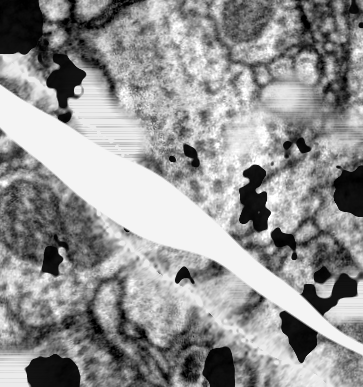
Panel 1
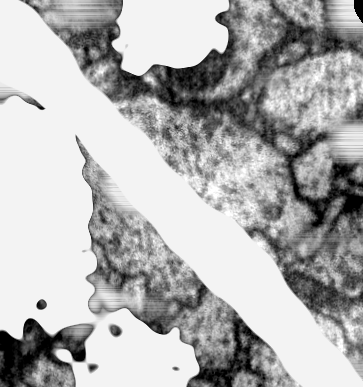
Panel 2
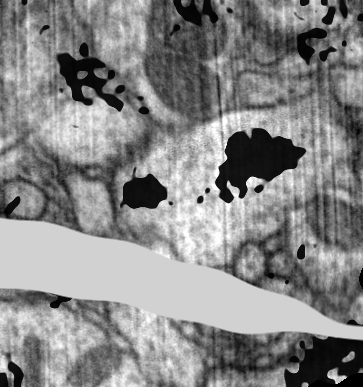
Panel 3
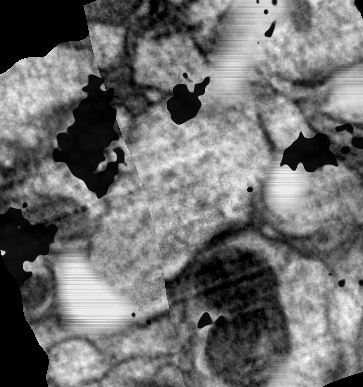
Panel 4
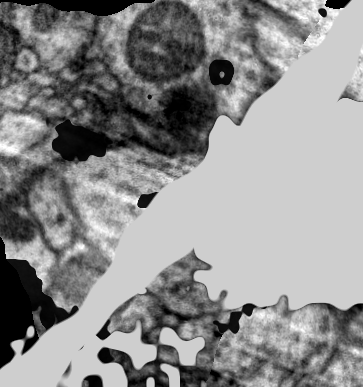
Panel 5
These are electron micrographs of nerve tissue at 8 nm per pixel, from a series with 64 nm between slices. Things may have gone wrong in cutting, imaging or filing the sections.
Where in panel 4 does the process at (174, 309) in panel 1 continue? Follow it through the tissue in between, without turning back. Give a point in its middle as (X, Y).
(318, 191)

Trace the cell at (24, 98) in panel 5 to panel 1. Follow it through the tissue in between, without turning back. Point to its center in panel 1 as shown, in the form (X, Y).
(56, 5)

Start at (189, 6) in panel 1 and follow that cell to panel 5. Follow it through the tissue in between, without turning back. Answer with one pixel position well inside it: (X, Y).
(47, 203)

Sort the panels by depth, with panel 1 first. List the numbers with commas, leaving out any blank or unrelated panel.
1, 3, 4, 2, 5

